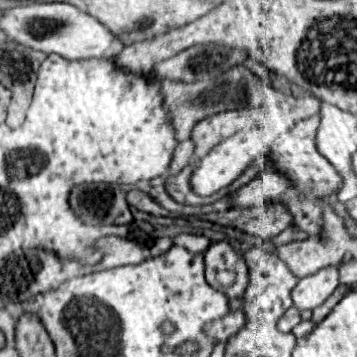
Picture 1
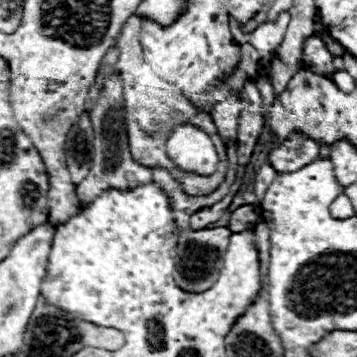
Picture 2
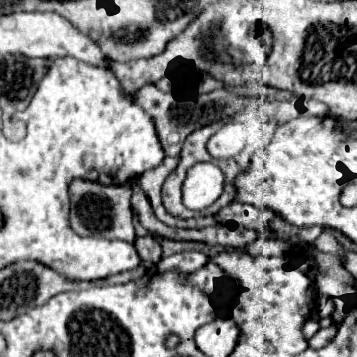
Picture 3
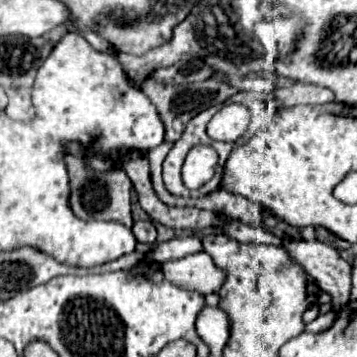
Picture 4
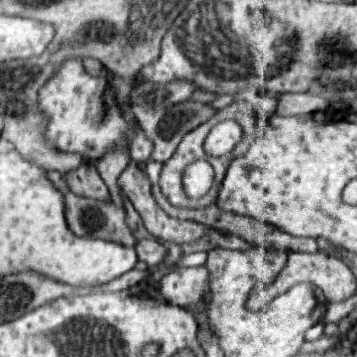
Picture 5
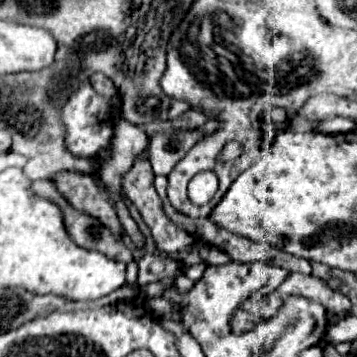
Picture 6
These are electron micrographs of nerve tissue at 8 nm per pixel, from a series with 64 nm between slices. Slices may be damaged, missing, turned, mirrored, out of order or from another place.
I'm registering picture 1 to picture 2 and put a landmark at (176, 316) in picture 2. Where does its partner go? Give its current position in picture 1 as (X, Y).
(41, 188)

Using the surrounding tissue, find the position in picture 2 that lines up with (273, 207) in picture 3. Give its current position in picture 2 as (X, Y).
(226, 89)

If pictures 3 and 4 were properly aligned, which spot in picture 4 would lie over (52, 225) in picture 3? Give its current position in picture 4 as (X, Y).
(53, 206)

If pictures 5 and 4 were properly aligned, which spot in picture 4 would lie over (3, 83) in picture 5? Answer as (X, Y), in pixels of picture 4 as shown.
(4, 61)

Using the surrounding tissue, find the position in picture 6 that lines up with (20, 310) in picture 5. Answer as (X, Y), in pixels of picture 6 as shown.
(19, 320)

